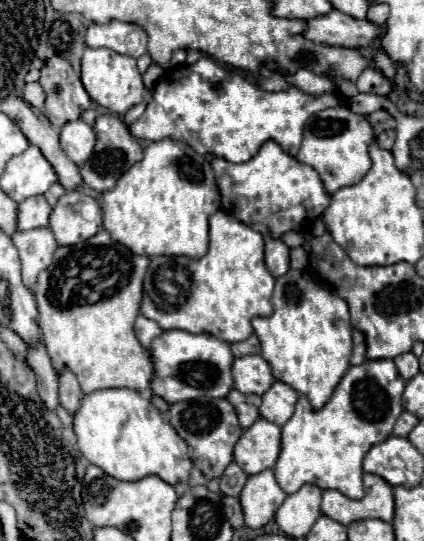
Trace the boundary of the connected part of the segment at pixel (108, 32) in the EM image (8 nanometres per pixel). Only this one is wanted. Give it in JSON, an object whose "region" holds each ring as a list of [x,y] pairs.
{"region":[[[111,20],[107,24],[91,24],[85,34],[85,44],[139,58],[147,54],[147,32],[137,24]]]}

